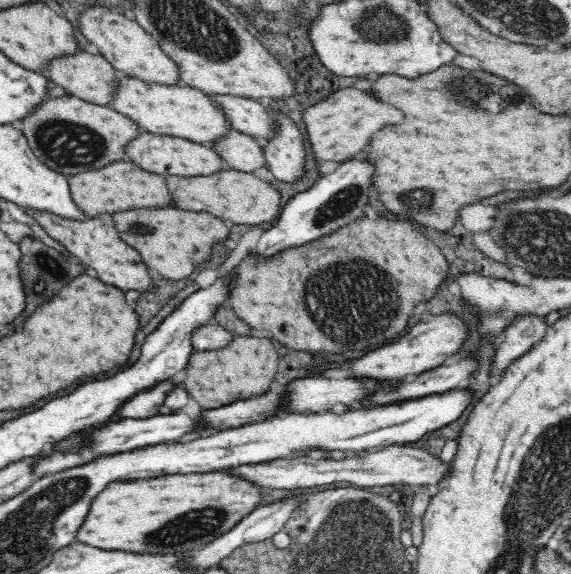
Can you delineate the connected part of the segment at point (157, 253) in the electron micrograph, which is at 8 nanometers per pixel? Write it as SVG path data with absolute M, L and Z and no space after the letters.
M134 208L123 212L111 215L120 237L140 253L150 270L173 281L192 275L198 265L210 259L214 245L230 233L229 224L226 227L220 218L208 213L162 208Z

